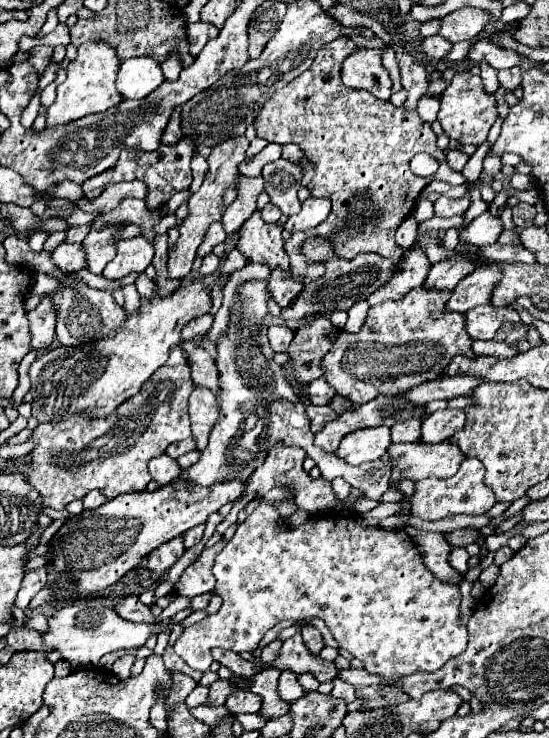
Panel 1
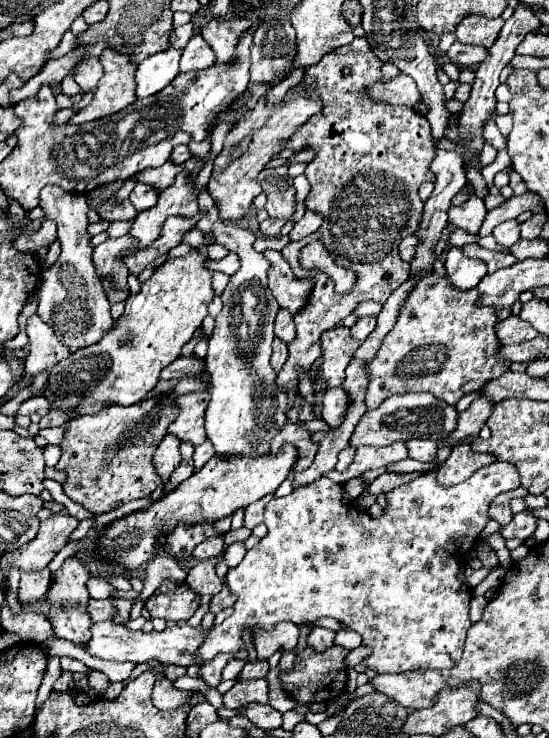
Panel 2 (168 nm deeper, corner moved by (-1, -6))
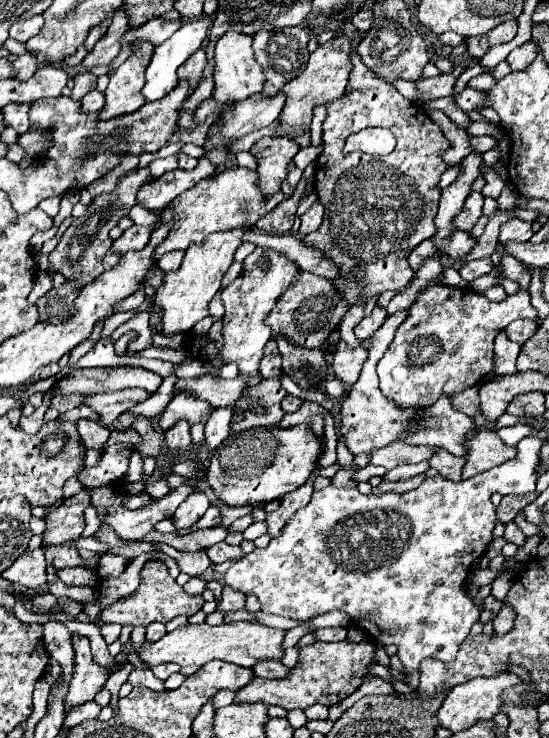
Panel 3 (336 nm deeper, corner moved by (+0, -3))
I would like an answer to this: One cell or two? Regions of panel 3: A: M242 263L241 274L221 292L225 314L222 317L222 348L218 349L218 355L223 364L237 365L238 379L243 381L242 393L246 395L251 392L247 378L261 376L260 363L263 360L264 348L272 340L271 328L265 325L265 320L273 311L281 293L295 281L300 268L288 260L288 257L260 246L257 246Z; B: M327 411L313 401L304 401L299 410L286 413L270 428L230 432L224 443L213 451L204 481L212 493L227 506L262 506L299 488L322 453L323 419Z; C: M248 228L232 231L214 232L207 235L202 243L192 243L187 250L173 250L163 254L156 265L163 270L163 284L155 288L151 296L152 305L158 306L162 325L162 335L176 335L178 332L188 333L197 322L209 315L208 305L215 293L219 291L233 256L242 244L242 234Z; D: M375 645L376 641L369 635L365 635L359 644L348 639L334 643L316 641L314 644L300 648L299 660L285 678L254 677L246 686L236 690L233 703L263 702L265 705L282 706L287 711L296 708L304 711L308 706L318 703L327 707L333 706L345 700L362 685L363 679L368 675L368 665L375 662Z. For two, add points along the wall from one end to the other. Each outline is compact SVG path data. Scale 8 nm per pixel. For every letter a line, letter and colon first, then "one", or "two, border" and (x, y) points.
A: one
B: two, border (275, 427), (283, 428), (304, 423), (309, 426), (309, 429), (314, 434), (321, 437)
C: two, border (184, 250), (180, 264), (175, 269), (163, 271)
D: one

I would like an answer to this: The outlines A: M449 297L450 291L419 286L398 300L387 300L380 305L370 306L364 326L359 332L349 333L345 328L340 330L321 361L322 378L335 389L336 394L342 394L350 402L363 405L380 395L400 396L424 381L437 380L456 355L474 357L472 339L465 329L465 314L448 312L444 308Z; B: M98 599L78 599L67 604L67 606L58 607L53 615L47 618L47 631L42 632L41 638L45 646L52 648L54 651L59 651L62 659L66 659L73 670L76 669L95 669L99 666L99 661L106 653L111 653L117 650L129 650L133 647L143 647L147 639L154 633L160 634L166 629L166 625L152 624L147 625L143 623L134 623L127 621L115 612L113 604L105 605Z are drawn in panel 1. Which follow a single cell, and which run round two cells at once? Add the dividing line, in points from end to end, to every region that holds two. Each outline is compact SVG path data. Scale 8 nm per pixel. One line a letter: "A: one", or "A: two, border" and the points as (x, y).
A: one
B: one

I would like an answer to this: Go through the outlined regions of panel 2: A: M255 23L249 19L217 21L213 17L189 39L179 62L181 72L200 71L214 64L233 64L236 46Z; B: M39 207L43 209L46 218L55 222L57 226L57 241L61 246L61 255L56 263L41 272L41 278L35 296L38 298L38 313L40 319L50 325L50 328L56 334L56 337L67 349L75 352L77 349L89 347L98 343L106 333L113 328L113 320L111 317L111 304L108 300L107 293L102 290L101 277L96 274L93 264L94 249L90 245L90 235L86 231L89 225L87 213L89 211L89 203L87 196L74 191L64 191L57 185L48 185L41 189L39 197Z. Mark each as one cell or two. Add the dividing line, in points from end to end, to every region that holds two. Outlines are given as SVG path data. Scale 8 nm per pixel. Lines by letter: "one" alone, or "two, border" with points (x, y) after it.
A: two, border (200, 30), (201, 36), (213, 50), (215, 63)
B: one

